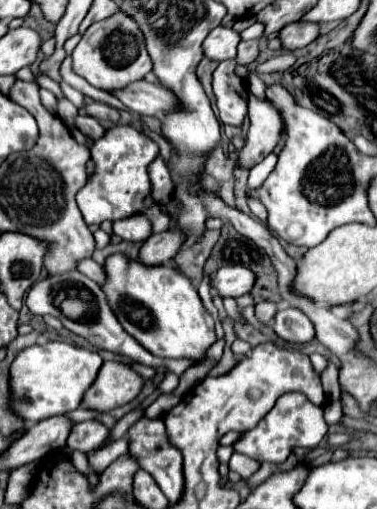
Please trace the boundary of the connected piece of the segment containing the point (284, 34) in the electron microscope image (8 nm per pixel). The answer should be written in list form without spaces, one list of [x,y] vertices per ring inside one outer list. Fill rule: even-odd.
[[[305,20],[291,22],[289,26],[283,26],[279,32],[279,40],[281,40],[283,48],[287,48],[287,50],[305,48],[317,36],[319,36],[319,26],[313,22],[305,22]]]

